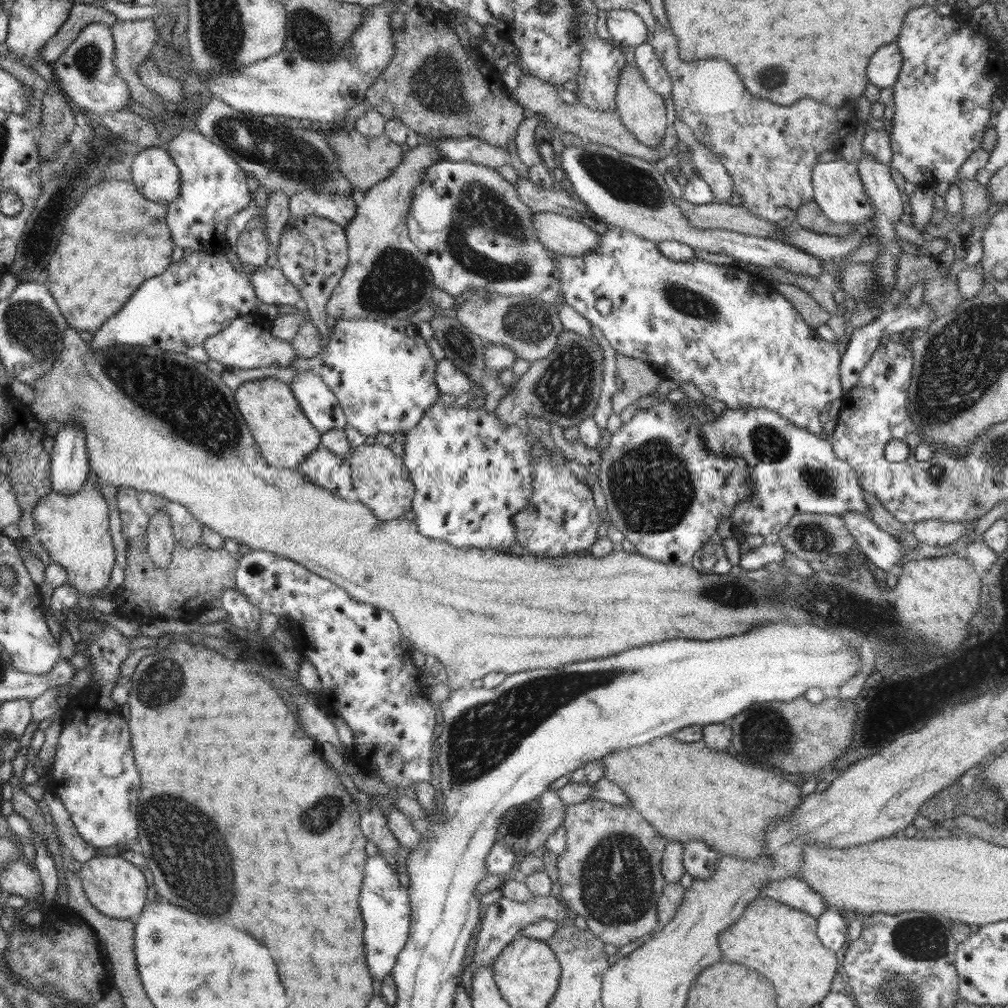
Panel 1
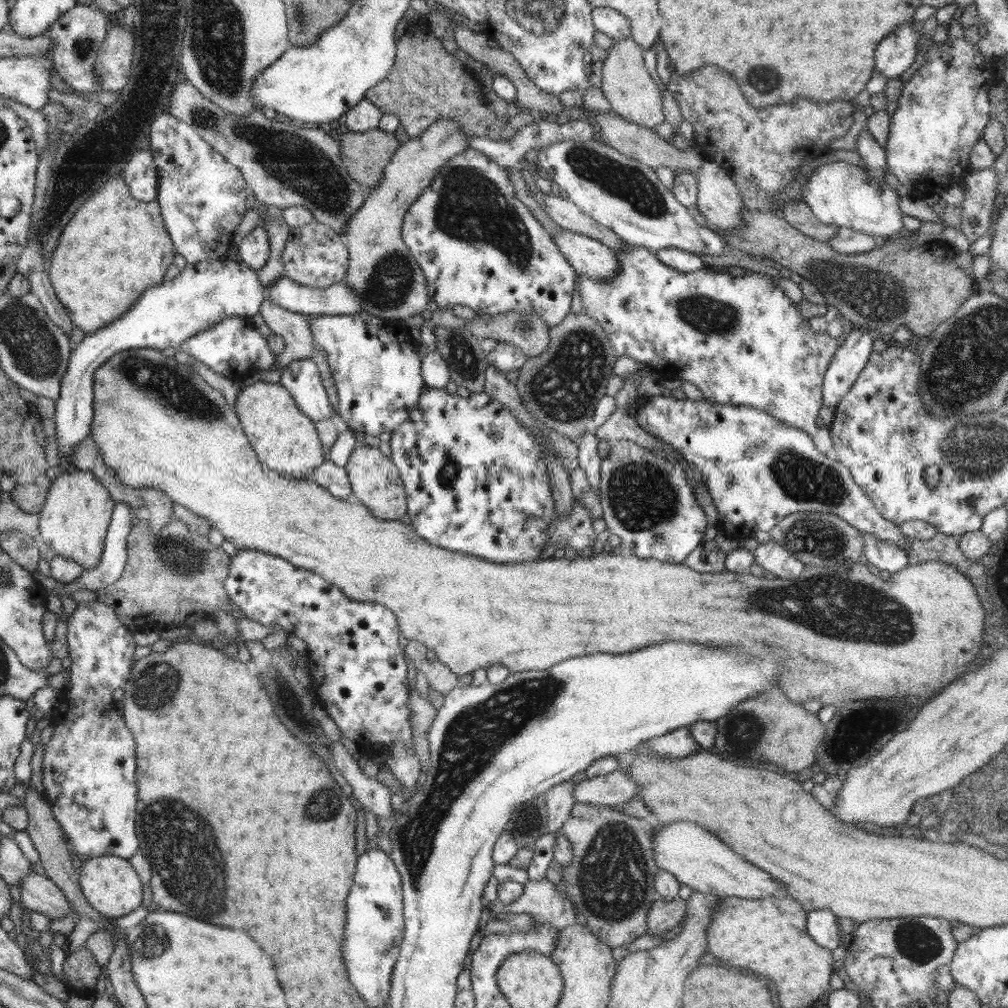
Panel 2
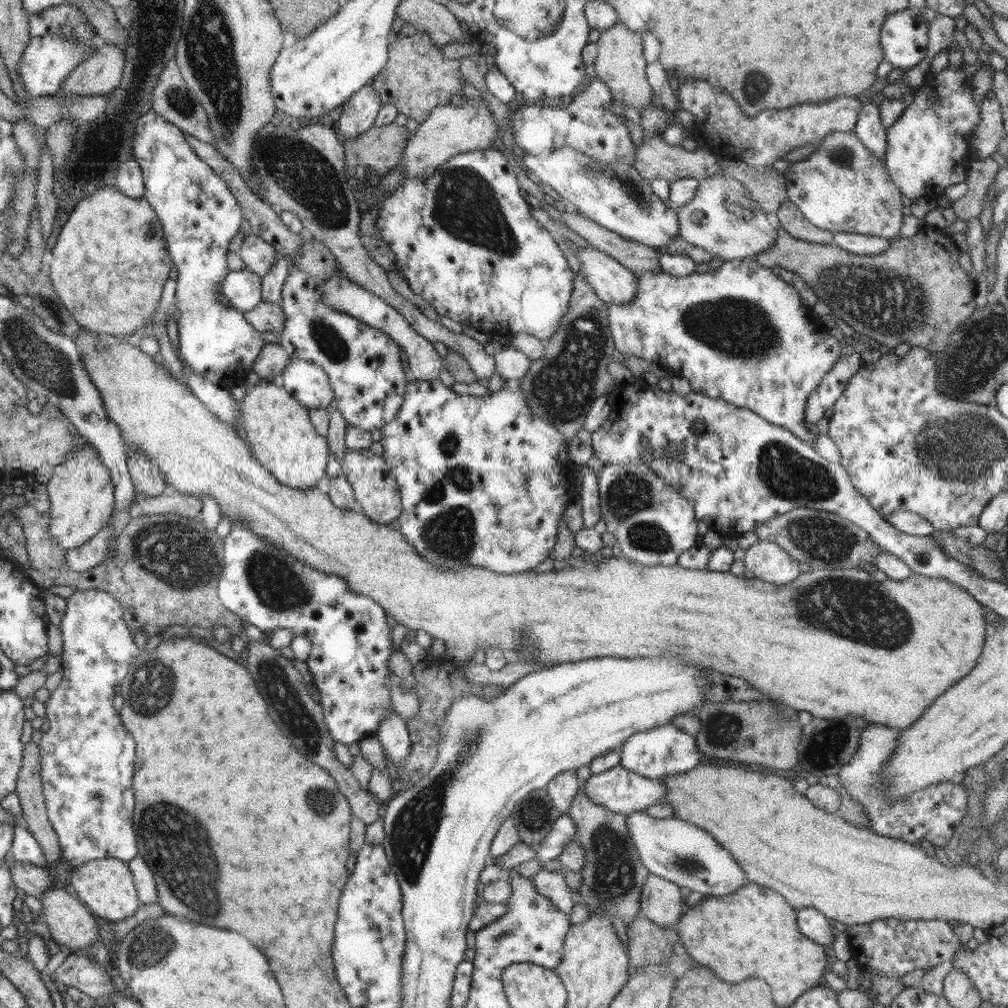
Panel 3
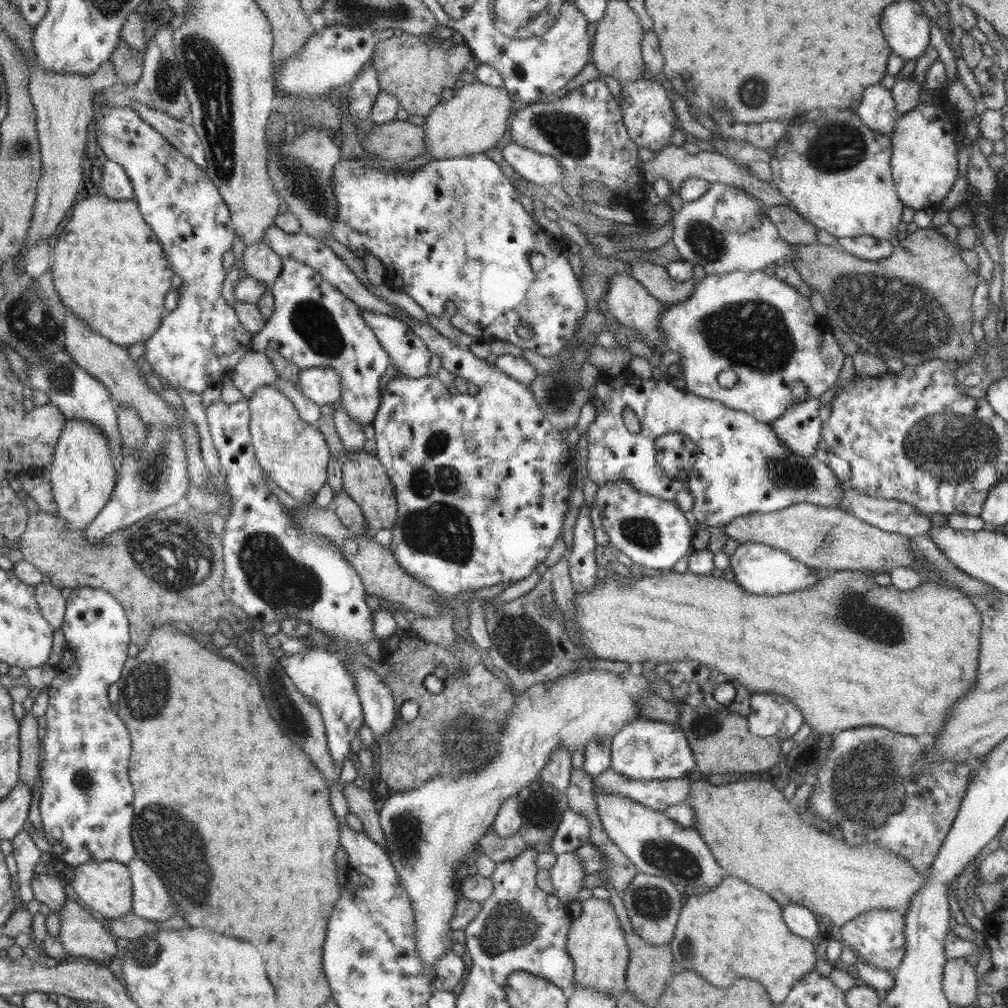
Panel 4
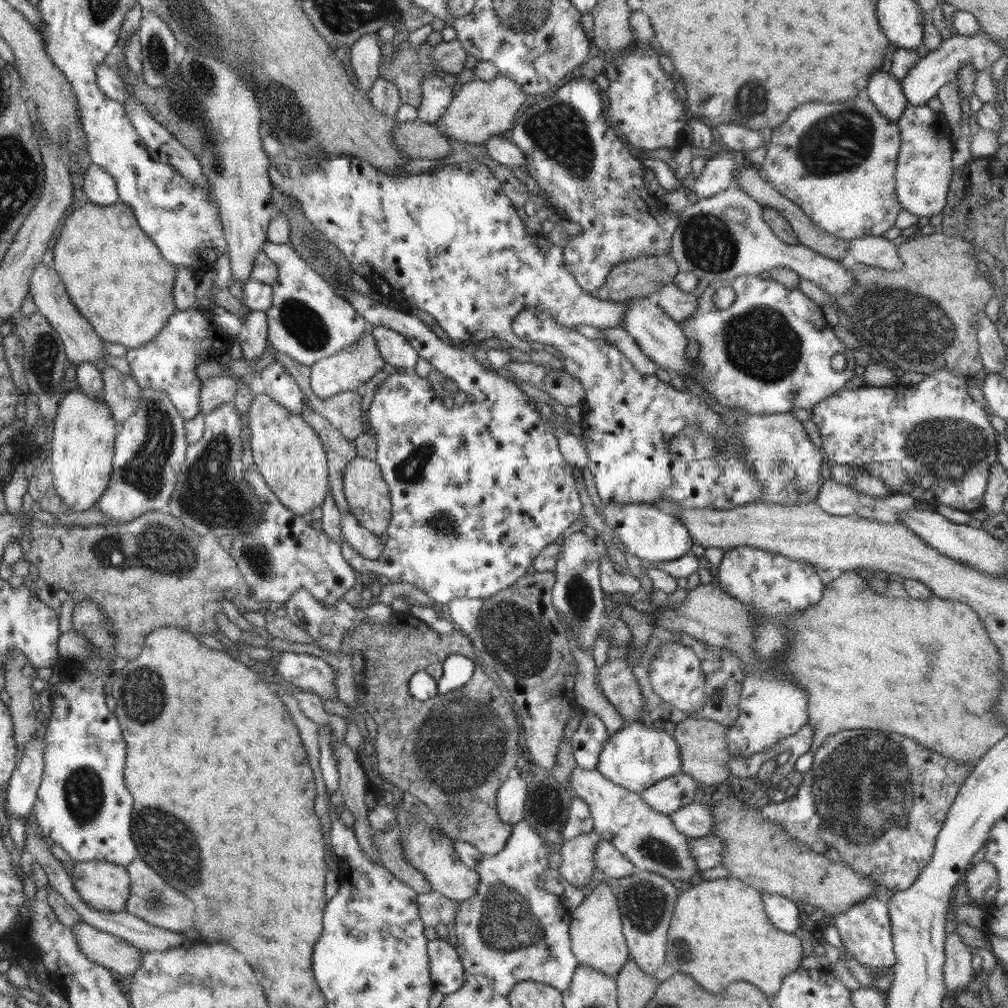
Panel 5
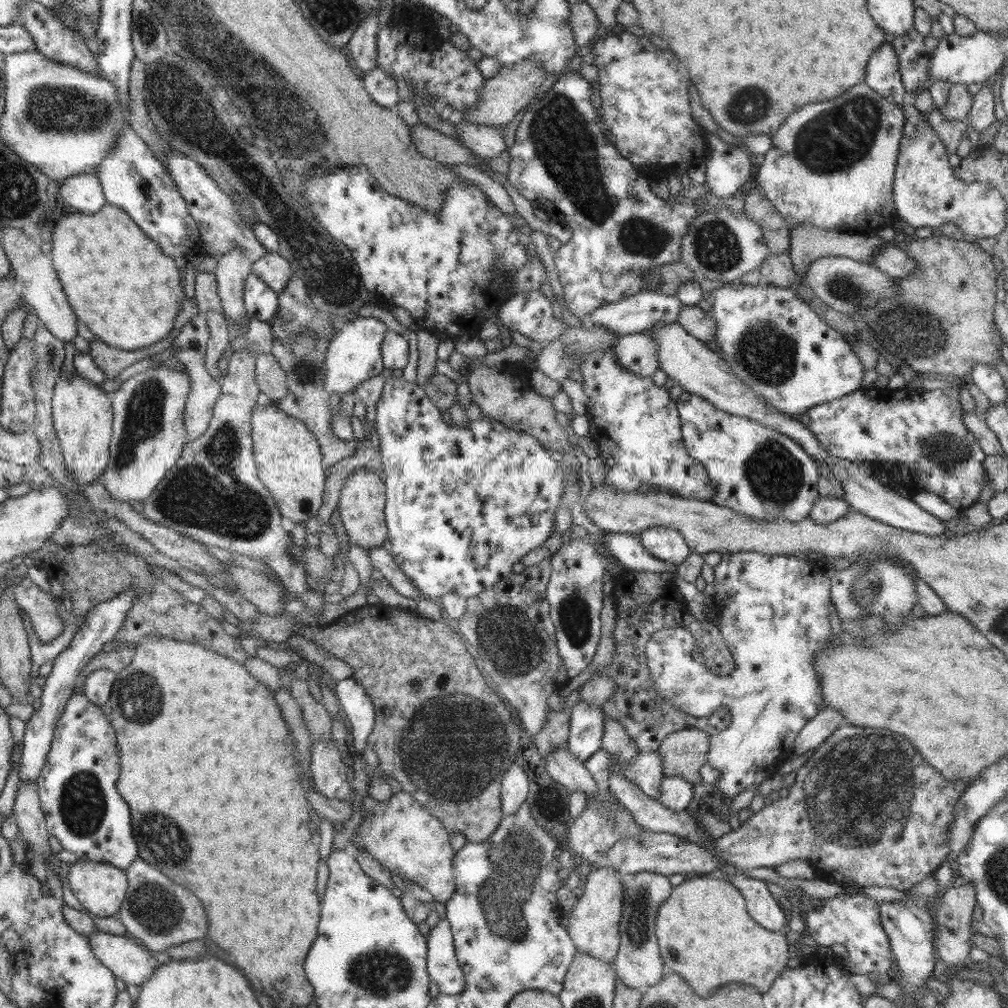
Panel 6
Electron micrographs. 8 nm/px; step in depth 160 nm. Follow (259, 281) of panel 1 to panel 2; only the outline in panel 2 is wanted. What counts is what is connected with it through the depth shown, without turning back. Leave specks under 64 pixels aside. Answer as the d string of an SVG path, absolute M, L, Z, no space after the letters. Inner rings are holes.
M286 276L266 286L266 297L281 308L298 314L342 315L362 312L360 298L344 282L328 288L308 288L292 282Z

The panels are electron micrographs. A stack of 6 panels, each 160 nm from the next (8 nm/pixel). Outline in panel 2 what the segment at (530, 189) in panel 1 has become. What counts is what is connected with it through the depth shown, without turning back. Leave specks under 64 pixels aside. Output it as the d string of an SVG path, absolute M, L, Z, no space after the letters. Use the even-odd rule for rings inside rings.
M546 195L542 205L548 216L558 224L559 228L583 234L604 243L616 252L627 242L622 240L612 229L606 228L596 219L584 214L570 199Z

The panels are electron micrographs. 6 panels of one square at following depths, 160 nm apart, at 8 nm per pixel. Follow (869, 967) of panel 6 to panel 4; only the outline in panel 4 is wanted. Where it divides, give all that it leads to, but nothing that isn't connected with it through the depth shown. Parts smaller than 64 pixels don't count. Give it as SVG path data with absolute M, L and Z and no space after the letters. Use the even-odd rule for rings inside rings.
M872 909L846 921L846 924L836 929L835 934L844 944L854 947L861 962L880 969L896 970L905 953L904 927L905 918L902 913L895 910Z

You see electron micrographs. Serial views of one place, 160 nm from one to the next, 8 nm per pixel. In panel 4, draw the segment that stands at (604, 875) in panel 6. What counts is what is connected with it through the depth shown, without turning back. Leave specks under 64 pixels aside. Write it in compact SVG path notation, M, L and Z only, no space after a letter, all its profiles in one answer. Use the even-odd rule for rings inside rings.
M591 897L581 902L582 912L576 920L571 921L567 936L568 954L572 957L574 965L574 978L576 987L592 987L603 993L618 998L627 988L625 985L626 971L629 963L629 948L620 926L615 909L610 902Z

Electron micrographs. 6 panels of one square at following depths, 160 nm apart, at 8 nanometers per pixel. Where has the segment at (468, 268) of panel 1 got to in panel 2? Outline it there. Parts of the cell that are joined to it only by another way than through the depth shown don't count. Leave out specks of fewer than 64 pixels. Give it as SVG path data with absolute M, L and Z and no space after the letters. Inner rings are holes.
M468 148L464 153L457 154L444 164L442 168L439 168L439 174L435 176L431 185L426 187L414 204L410 206L408 214L404 217L401 231L404 244L410 249L413 258L416 260L416 264L424 271L428 296L430 296L432 301L436 302L438 309L452 310L454 306L460 305L471 308L477 314L493 316L500 313L508 313L508 311L526 314L534 313L540 315L540 318L543 318L543 321L550 329L560 324L562 319L571 313L572 295L575 292L577 273L568 264L564 255L558 250L552 236L544 230L544 227L540 225L540 222L532 215L528 207L516 197L514 187L508 178L508 169L500 166L479 150Z

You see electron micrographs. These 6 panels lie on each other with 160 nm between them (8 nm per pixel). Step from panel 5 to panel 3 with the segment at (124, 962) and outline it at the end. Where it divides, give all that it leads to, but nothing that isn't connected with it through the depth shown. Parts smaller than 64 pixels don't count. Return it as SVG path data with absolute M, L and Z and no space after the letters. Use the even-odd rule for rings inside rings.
M52 888L44 892L40 898L43 904L43 914L46 916L46 924L53 936L53 940L58 944L63 944L72 950L72 953L87 952L89 946L98 942L97 917L93 915L87 906L74 896L65 892L61 888Z

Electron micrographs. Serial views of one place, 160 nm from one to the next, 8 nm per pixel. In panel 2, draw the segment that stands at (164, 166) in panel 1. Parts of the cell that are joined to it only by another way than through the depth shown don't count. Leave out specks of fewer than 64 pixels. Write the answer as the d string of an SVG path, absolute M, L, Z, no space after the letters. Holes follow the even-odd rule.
M150 151L135 152L125 164L122 179L132 197L144 202L157 200L157 168Z

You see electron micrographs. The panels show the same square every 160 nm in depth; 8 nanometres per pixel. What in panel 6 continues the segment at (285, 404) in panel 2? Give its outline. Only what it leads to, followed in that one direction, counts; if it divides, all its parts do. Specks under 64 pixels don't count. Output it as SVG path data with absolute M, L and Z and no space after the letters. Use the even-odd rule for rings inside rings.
M274 403L254 407L251 419L257 475L276 501L280 514L294 523L312 520L322 506L327 477L323 454L314 433L299 418L284 413Z

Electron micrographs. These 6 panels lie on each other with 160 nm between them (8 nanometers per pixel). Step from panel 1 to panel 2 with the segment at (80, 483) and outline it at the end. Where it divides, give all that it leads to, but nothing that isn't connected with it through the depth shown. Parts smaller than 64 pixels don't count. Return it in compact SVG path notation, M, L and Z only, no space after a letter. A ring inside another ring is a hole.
M221 259L218 263L214 261L202 261L194 265L187 264L181 274L170 282L162 282L160 285L152 286L152 289L144 291L136 303L114 322L101 327L94 333L88 333L71 352L69 363L64 373L58 404L55 406L54 421L59 444L60 468L64 472L75 469L71 464L75 446L86 437L91 436L91 424L93 421L93 376L95 370L104 364L111 356L122 350L133 348L151 348L163 352L170 352L184 344L184 340L202 333L216 326L218 322L226 317L247 317L258 314L262 302L266 298L266 287L260 283L257 272L242 262L232 262L230 259Z

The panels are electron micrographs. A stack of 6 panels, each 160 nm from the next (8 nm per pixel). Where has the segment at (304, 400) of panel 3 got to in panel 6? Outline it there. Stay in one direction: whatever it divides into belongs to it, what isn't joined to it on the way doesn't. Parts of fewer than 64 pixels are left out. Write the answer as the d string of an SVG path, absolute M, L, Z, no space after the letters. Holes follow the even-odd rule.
M356 317L338 329L334 340L328 344L324 361L326 376L323 387L330 395L336 392L342 394L354 391L360 382L382 373L385 366L381 345L386 332L388 331L385 324L375 317Z

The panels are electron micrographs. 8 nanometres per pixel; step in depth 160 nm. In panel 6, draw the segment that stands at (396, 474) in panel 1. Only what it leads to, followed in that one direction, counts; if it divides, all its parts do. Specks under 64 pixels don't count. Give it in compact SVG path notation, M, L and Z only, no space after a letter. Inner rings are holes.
M358 467L346 476L344 481L337 507L350 542L366 551L383 547L384 541L388 538L384 514L386 497L383 477L371 469Z

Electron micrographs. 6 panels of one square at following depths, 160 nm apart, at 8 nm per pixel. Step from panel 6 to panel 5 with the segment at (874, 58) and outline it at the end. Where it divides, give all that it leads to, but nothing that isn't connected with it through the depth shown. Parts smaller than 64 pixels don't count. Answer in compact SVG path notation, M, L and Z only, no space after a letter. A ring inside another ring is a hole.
M882 68L872 74L868 82L868 96L872 104L892 122L897 122L909 103L901 82L898 82L890 72L882 71Z

